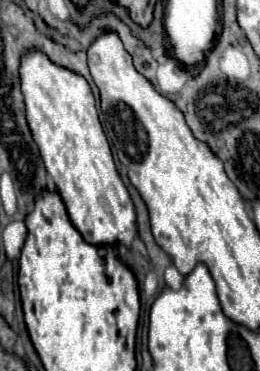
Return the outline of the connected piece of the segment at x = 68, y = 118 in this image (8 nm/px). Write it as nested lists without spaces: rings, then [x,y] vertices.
[[[32,47],[20,59],[20,85],[32,139],[40,149],[46,171],[54,179],[74,227],[88,243],[130,247],[136,237],[136,211],[116,171],[88,81],[52,63],[44,51]]]

